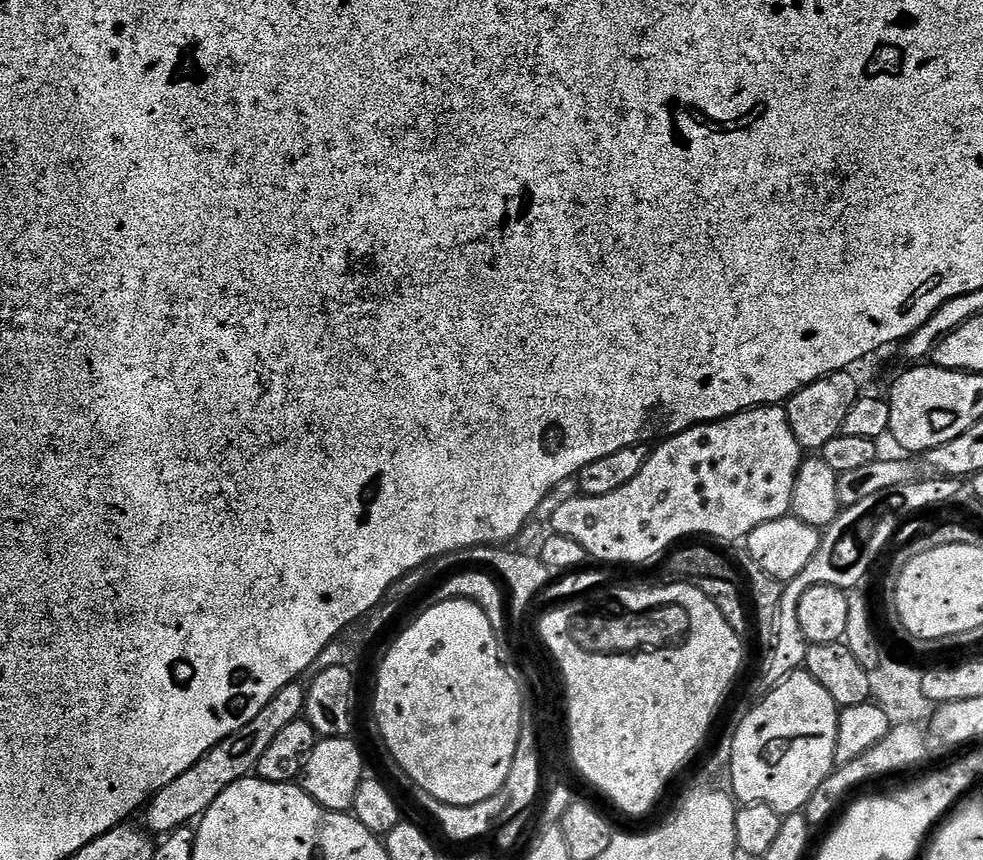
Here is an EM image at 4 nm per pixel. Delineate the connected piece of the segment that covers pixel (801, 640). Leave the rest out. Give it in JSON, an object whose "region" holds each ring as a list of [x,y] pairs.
{"region":[[[850,506],[843,509],[833,523],[836,528],[831,525],[823,529],[818,550],[814,554],[814,558],[810,558],[810,562],[806,562],[806,570],[802,570],[802,574],[798,574],[793,580],[784,584],[780,613],[776,619],[776,643],[771,645],[769,651],[772,653],[768,656],[768,669],[764,672],[764,680],[758,681],[752,688],[753,697],[767,696],[789,674],[803,669],[809,643],[798,626],[798,602],[802,602],[802,594],[806,594],[806,590],[810,590],[814,586],[822,586],[820,580],[836,580],[834,587],[844,589],[844,576],[848,576],[848,572],[844,572],[844,568],[840,568],[840,564],[836,564],[836,560],[840,560],[840,556],[844,556],[844,544],[840,544],[840,536],[844,536],[844,528],[848,528],[848,524],[856,524],[856,520],[860,520],[860,508]]]}

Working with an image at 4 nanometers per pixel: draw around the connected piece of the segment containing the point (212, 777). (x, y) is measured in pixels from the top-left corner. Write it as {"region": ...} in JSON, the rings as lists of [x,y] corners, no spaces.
{"region":[[[303,683],[282,686],[282,690],[278,690],[278,694],[274,694],[274,698],[270,698],[270,702],[266,702],[266,706],[262,706],[262,710],[258,710],[257,716],[250,718],[250,722],[246,722],[242,730],[218,742],[218,746],[214,746],[205,756],[198,758],[198,762],[194,762],[194,766],[190,766],[186,774],[178,774],[178,778],[174,778],[170,786],[158,790],[155,796],[147,801],[142,812],[142,817],[144,816],[145,822],[148,823],[147,831],[152,834],[157,834],[156,832],[167,834],[173,832],[175,828],[199,821],[214,802],[214,798],[218,798],[218,794],[226,790],[226,786],[234,786],[234,782],[255,773],[258,758],[262,758],[262,753],[269,748],[270,742],[274,742],[275,736],[284,727],[290,726],[290,722],[304,716],[304,703],[307,697],[308,693]]]}

